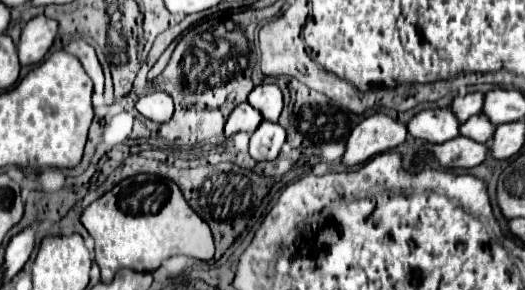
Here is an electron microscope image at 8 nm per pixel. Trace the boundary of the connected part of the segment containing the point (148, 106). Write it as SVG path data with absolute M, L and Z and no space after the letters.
M154 91L154 93L148 93L142 99L138 99L136 109L144 117L148 117L156 123L166 123L174 113L174 103L172 103L170 95L166 95L164 91Z

